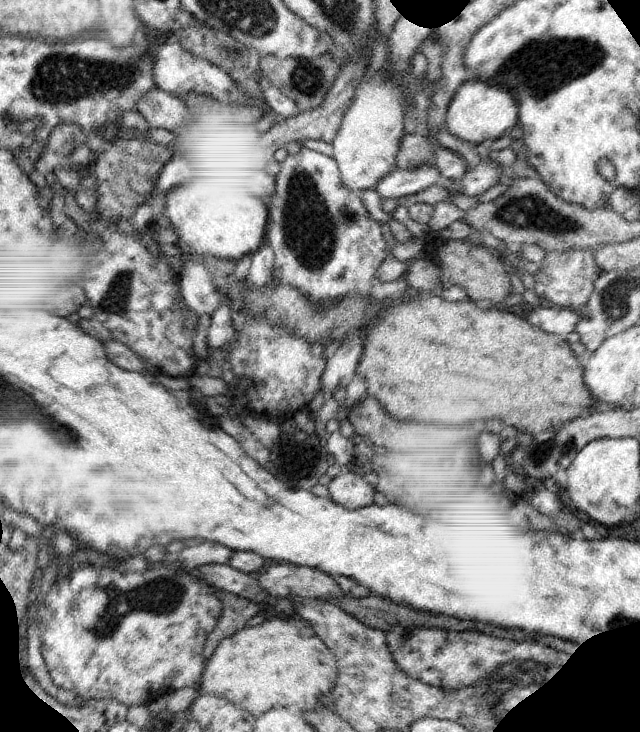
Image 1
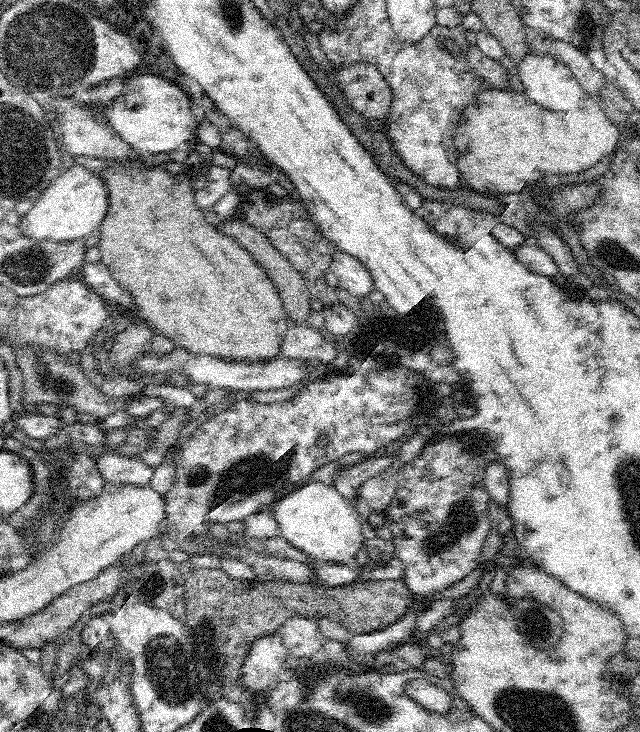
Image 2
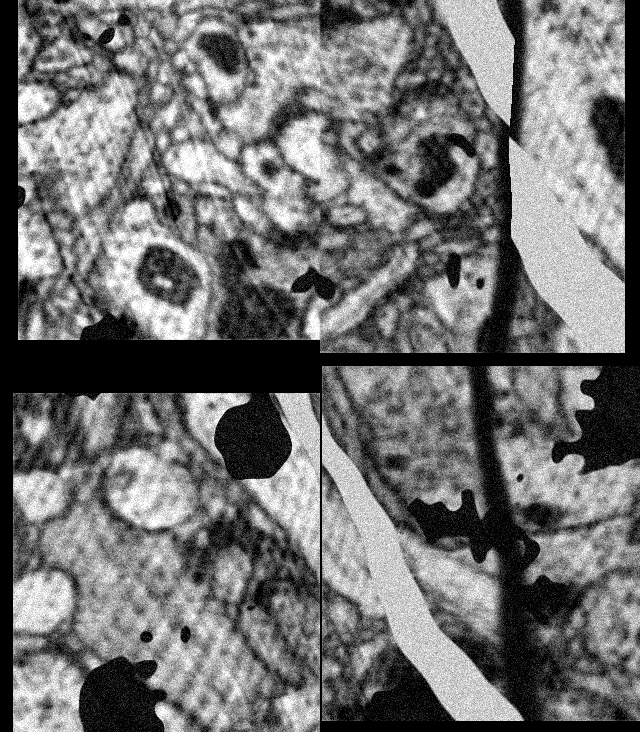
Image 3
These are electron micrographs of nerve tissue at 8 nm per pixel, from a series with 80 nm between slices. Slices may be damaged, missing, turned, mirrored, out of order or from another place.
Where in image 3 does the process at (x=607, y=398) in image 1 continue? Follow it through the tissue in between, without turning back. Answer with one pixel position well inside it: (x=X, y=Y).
(x=36, y=603)

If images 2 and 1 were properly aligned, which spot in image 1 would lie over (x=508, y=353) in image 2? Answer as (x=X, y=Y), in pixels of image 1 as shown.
(x=197, y=465)

